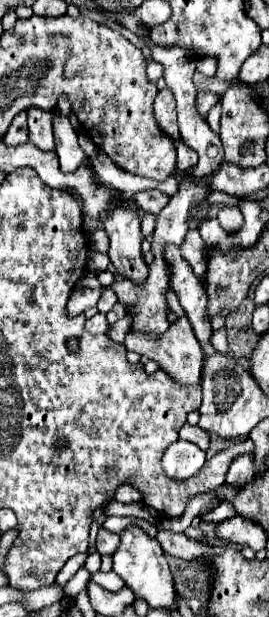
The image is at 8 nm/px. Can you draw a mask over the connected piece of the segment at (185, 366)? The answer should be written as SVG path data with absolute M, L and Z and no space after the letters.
M180 316L178 322L174 322L168 332L158 334L158 336L150 336L150 334L144 334L138 330L130 330L126 334L124 346L130 352L138 352L140 356L146 356L146 358L158 362L158 366L164 368L180 384L186 384L186 386L196 386L196 382L200 384L200 374L204 368L204 354L200 350L196 334L194 334L186 316Z

